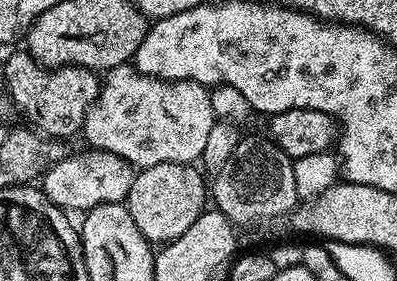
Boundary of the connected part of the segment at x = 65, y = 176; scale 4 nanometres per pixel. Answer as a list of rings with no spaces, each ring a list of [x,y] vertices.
[[[83,149],[80,155],[56,158],[55,164],[41,176],[41,190],[54,207],[62,207],[68,213],[86,213],[102,203],[124,202],[136,174],[136,168],[117,153]]]

